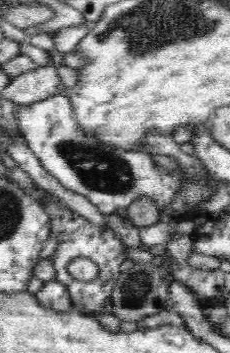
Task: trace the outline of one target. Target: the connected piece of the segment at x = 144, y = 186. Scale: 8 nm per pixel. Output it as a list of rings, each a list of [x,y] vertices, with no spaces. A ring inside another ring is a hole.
[[[57,95],[29,105],[21,113],[21,124],[24,140],[42,168],[62,187],[86,197],[105,215],[118,207],[128,207],[141,195],[153,197],[160,209],[178,188],[176,170],[172,173],[161,171],[146,153],[110,145],[96,134],[90,134],[79,122],[67,95]]]

